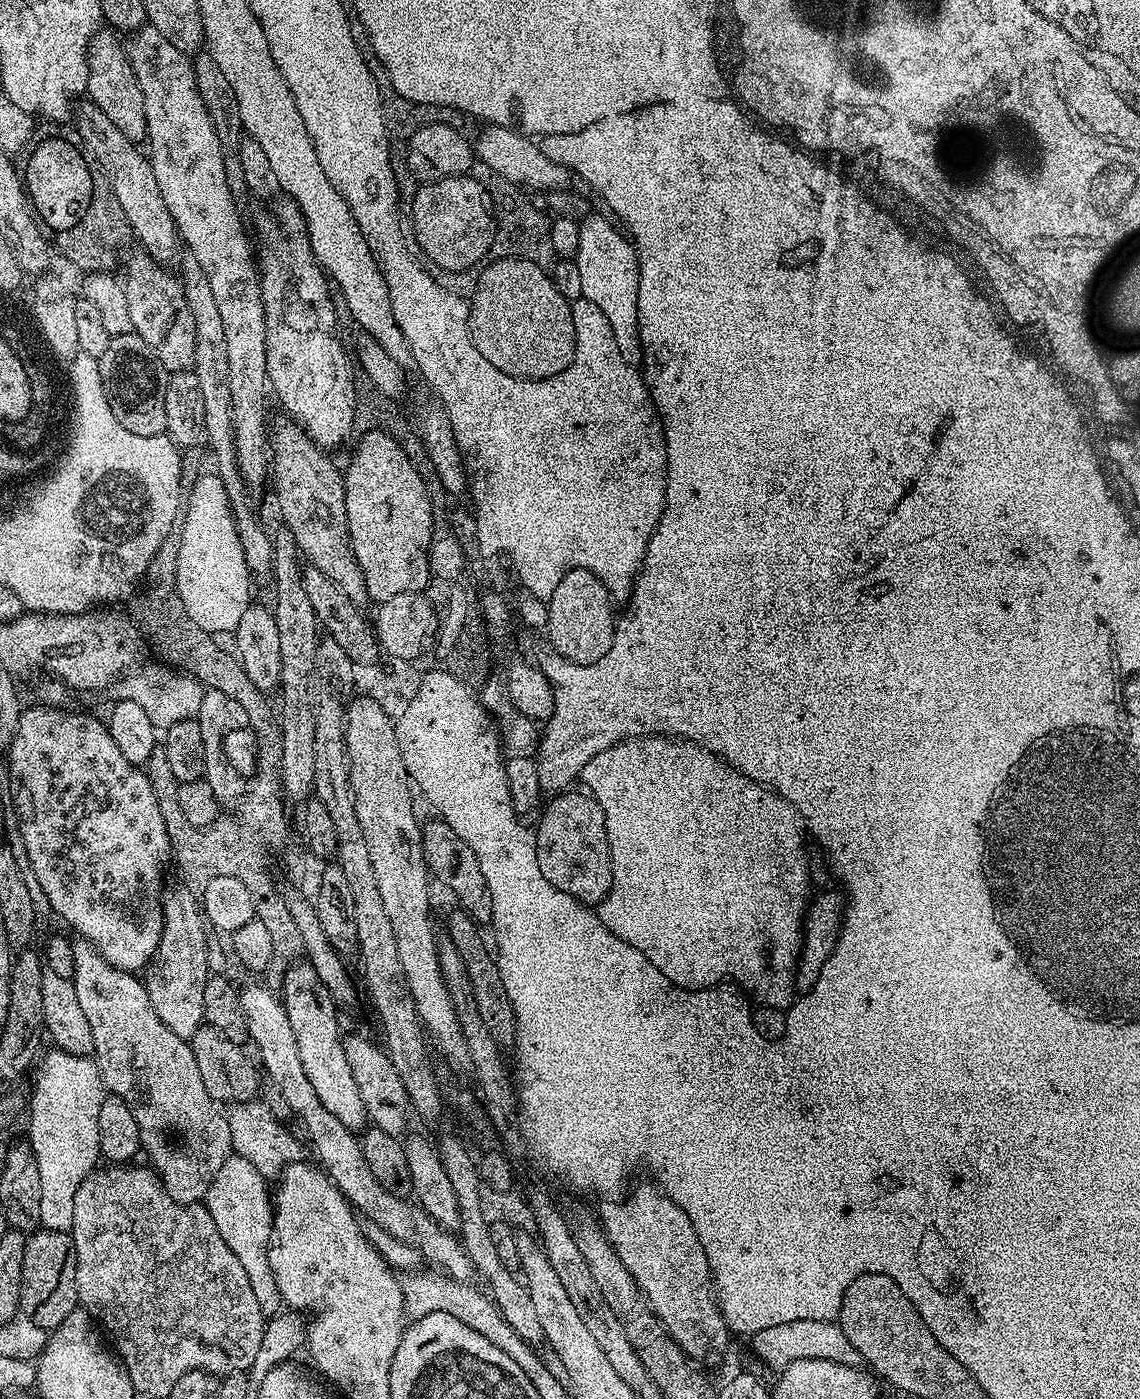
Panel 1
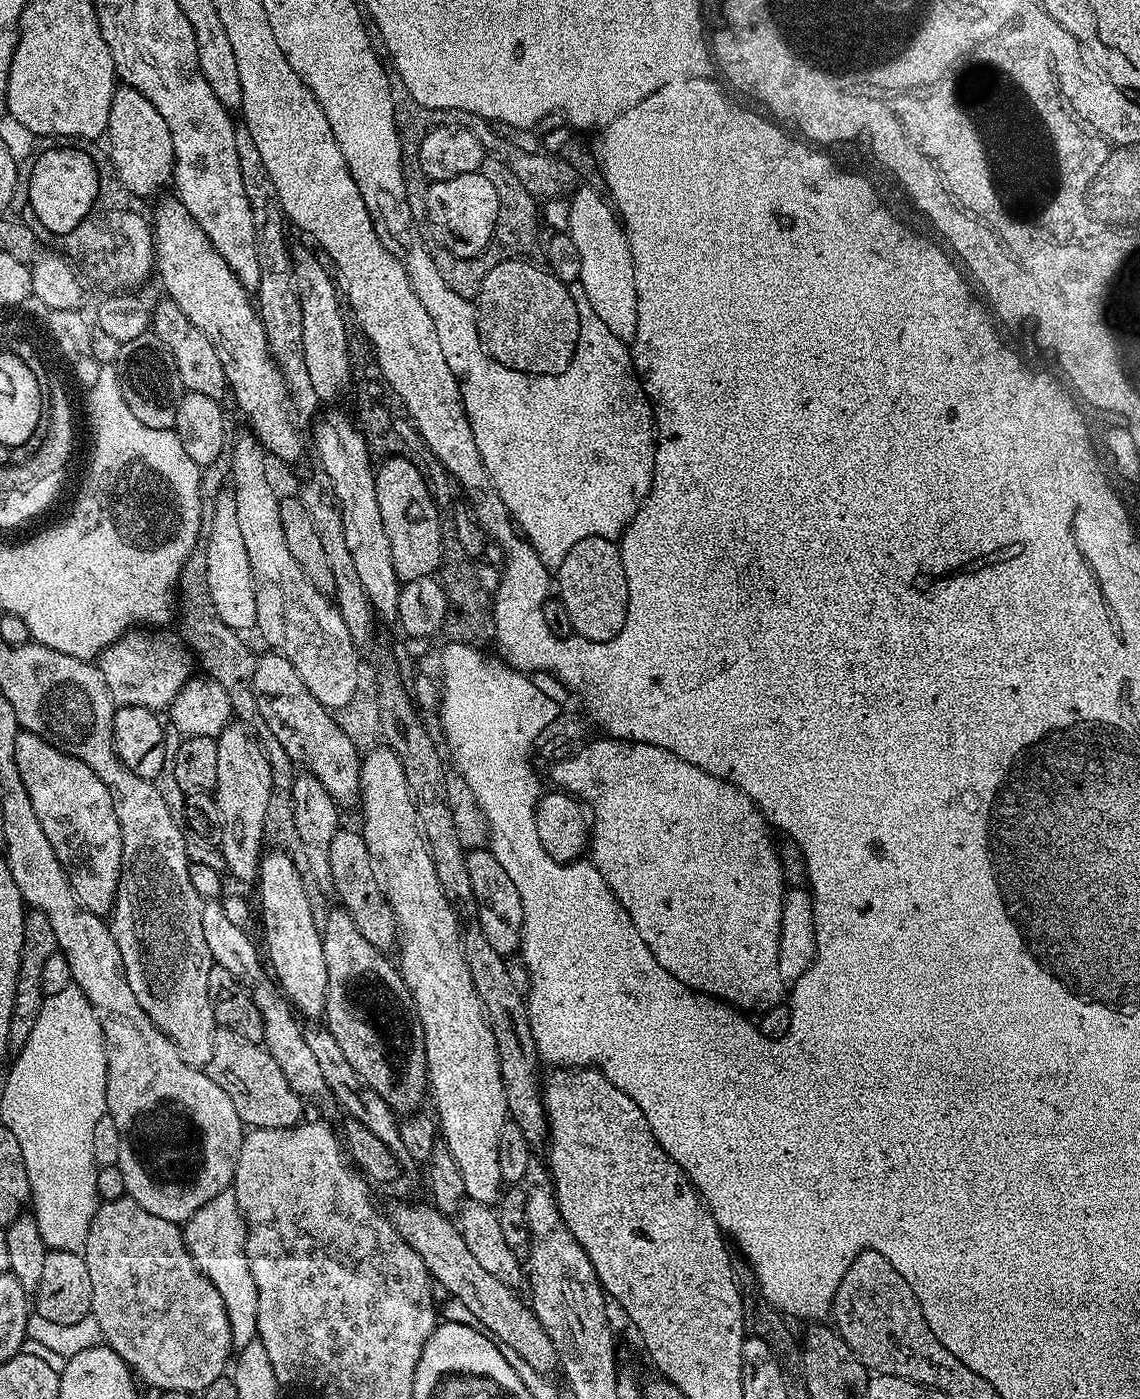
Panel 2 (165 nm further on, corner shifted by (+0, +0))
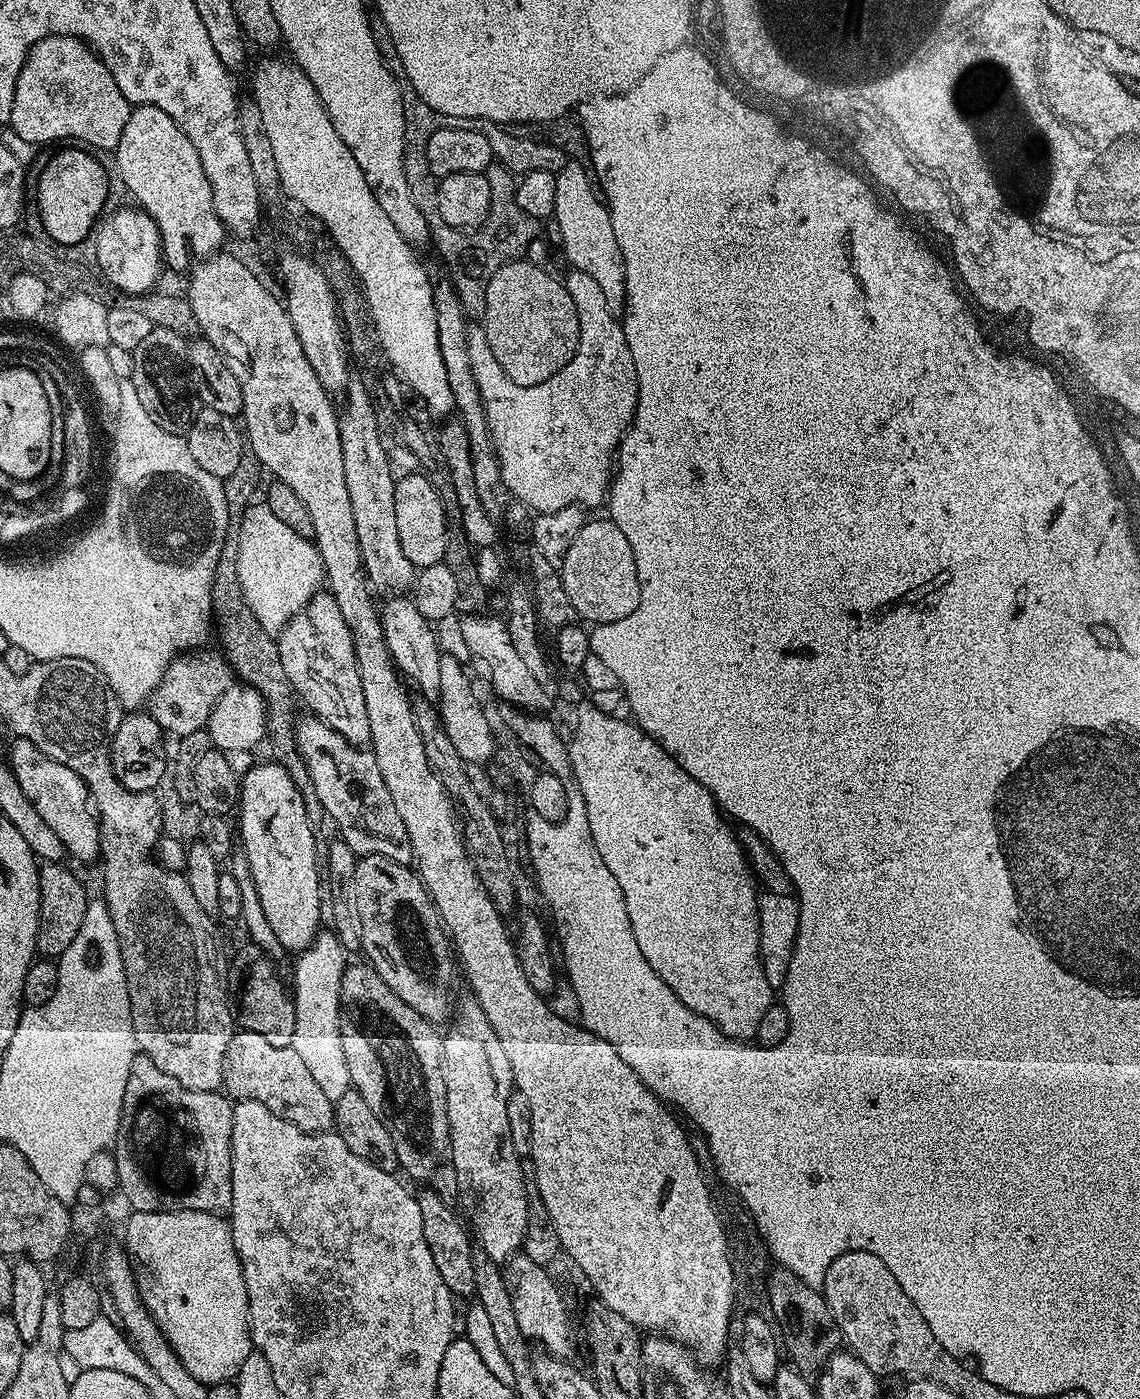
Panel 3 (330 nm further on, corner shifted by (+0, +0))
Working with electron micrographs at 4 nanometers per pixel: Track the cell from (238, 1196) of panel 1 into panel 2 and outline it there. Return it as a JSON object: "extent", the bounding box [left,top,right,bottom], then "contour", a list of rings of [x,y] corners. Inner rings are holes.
{"extent":[183,1190,258,1350],"contour":[[[231,1190],[211,1198],[201,1209],[189,1217],[183,1225],[184,1241],[188,1253],[198,1266],[201,1274],[207,1278],[222,1294],[222,1302],[226,1306],[226,1314],[230,1318],[230,1334],[233,1349],[239,1350],[250,1346],[250,1342],[258,1339],[258,1286],[254,1284],[254,1274],[250,1274],[248,1255],[246,1254],[246,1238],[248,1227],[244,1221],[242,1210],[236,1201],[236,1194]]]}

